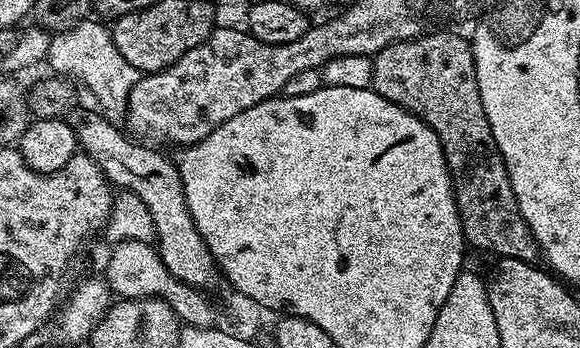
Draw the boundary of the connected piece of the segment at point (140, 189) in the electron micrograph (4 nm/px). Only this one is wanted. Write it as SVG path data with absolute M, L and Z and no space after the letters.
M95 109L77 116L73 119L73 126L80 150L97 163L112 186L136 193L141 197L141 201L145 202L149 213L153 213L155 238L161 261L177 281L200 289L217 286L221 283L219 264L209 253L189 213L178 166L172 160L170 163L161 152L154 151L151 148L154 146L137 142L125 133L124 136L114 125L116 124L110 118Z

